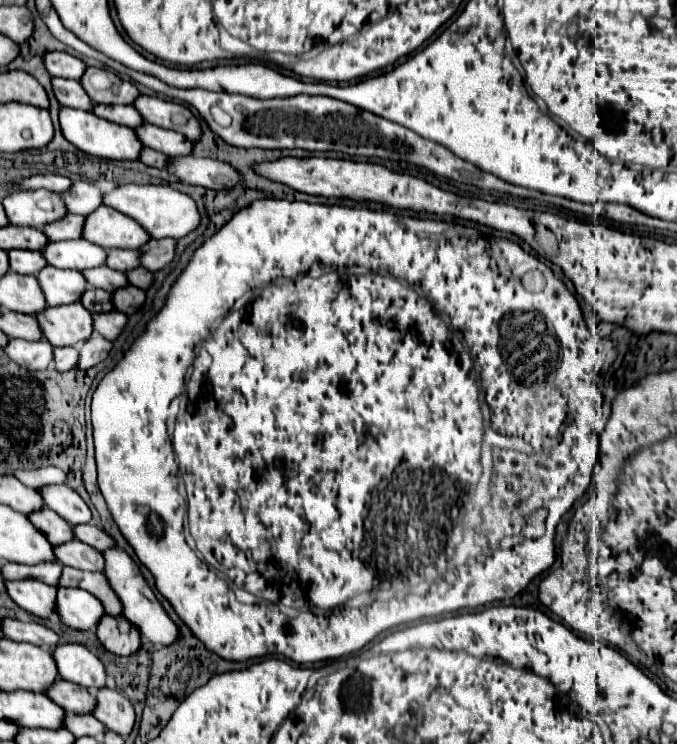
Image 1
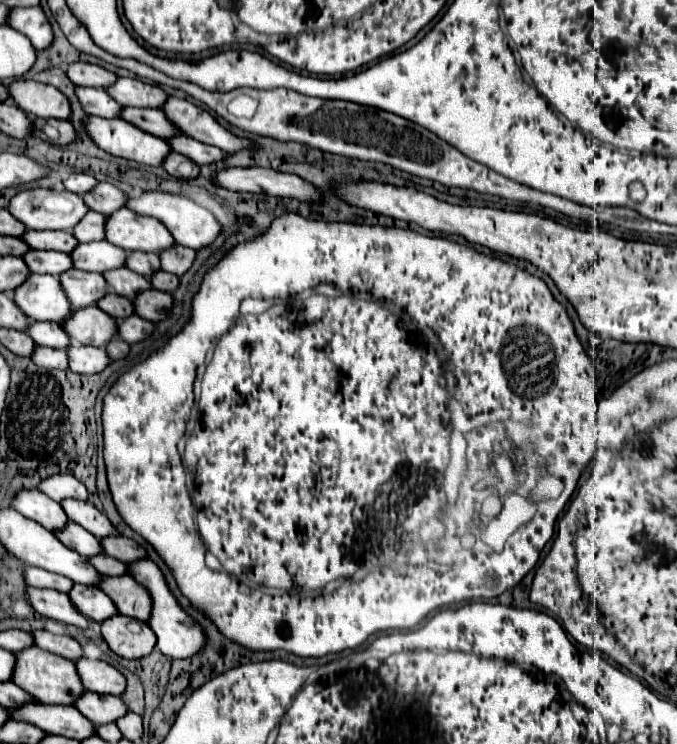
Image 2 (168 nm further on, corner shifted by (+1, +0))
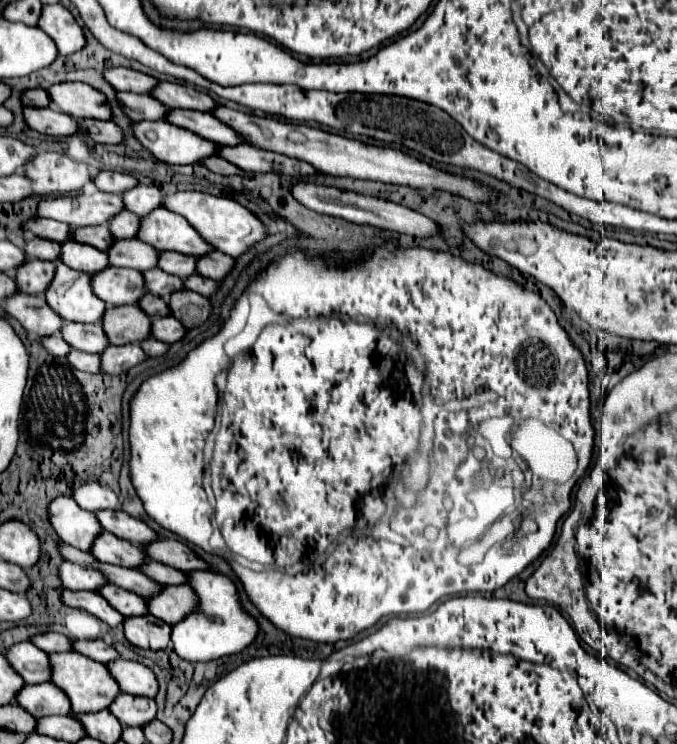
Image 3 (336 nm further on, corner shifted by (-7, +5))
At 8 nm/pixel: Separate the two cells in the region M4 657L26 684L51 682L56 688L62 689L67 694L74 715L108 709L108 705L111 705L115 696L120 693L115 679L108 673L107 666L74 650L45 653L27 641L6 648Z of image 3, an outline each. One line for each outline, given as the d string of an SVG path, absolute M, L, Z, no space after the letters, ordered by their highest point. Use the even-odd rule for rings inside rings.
M30 641L18 642L6 648L4 657L26 684L50 682L48 653L40 651Z
M74 650L48 653L48 666L51 671L51 684L67 694L74 715L108 709L108 705L111 705L115 696L120 693L115 679L108 673L107 666Z

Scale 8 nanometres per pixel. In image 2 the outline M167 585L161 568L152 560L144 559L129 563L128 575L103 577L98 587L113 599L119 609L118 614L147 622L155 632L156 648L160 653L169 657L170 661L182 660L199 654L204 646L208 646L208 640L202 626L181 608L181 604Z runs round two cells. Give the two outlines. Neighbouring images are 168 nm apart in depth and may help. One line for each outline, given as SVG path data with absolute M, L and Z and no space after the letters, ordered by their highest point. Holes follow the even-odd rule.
M144 559L138 562L129 563L129 574L135 578L139 585L143 585L148 590L152 599L151 618L147 624L156 635L156 648L163 653L164 656L172 660L182 660L199 654L204 646L208 646L207 636L202 626L199 625L177 602L177 598L173 596L173 592L167 586L167 580L161 571L161 568L152 562L152 560Z
M130 574L116 577L103 577L98 586L119 609L118 614L147 622L151 618L152 599L148 590L135 581Z

